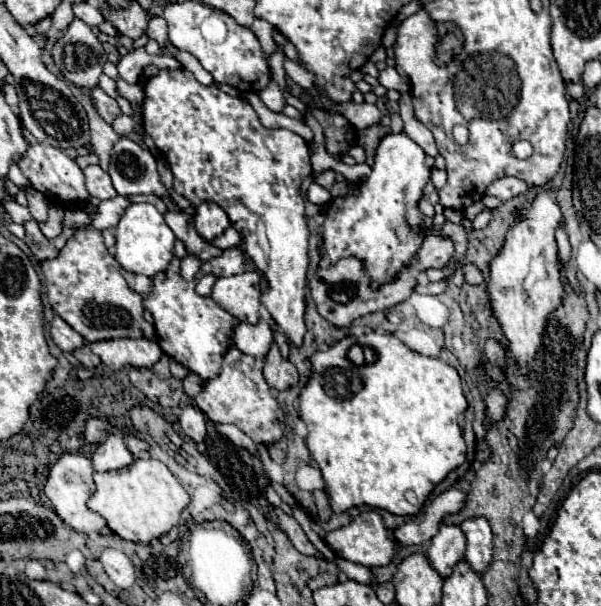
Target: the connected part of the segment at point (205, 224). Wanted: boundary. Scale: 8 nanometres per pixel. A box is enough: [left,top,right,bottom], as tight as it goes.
[194,201,230,241]

